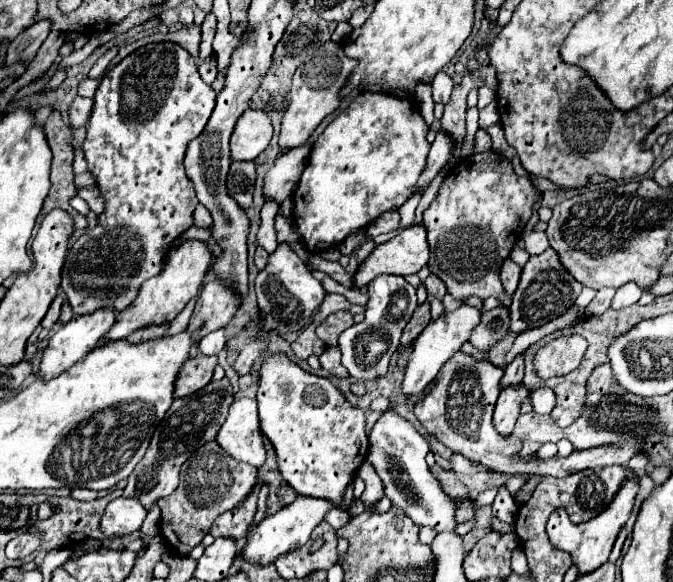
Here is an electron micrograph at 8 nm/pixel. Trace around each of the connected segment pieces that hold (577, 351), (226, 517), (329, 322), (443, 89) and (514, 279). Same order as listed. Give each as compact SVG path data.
M560 336L536 352L536 374L542 380L567 375L580 365L586 350L587 341L583 337Z
M260 484L254 486L254 492L250 494L250 498L244 500L242 506L222 514L216 522L214 522L214 528L212 528L212 536L218 538L218 536L226 536L226 538L244 538L250 524L252 524L252 518L256 514L256 500L258 500L258 490L260 490Z
M340 310L336 314L330 314L318 328L316 334L328 344L328 346L338 346L338 336L350 326L354 324L352 314L346 310Z
M438 72L432 80L432 98L434 102L440 102L440 104L446 104L450 100L450 94L452 94L452 88L454 88L454 82L448 74L444 72Z
M510 258L504 260L502 264L502 272L500 272L500 278L502 278L502 284L506 288L508 294L514 294L516 292L516 286L518 286L518 280L520 280L520 266L514 264Z

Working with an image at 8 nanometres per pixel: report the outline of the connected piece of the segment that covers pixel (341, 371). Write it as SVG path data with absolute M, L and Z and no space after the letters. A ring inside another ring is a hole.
M326 348L324 354L320 356L320 364L324 370L328 370L330 374L334 374L339 378L346 378L348 371L340 364L340 352L338 348Z

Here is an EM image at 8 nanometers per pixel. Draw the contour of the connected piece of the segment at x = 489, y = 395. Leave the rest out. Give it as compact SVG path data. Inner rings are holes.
M466 354L452 356L452 360L446 362L446 368L438 372L438 384L434 386L434 392L414 408L416 418L420 424L426 428L430 436L434 436L438 442L442 442L446 448L450 448L456 454L466 456L468 460L476 460L482 466L490 466L492 470L511 474L534 474L542 472L540 476L554 476L554 478L564 478L574 472L586 470L586 468L596 468L596 466L626 466L626 462L640 452L642 440L630 438L622 446L614 448L588 448L588 450L574 450L570 456L560 458L520 458L518 452L522 448L522 442L514 436L504 438L498 436L493 427L492 416L496 404L496 398L500 394L500 378L504 370L494 366L492 362L476 362L474 358ZM480 410L484 410L480 420Z

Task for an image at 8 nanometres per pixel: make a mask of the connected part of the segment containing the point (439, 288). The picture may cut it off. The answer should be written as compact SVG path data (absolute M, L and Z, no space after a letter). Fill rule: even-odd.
M430 274L430 276L424 280L424 286L426 286L426 290L428 290L430 294L434 294L434 296L438 296L438 298L442 298L442 296L446 294L444 282L442 282L438 276L434 276L434 274Z

